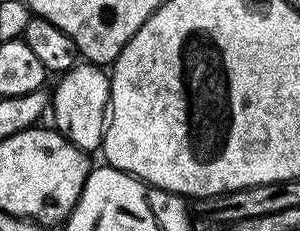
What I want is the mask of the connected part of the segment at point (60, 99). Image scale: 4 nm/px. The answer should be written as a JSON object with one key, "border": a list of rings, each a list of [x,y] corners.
{"border":[[[80,61],[58,76],[55,92],[50,92],[49,115],[55,118],[54,130],[73,145],[88,153],[98,152],[103,145],[103,132],[109,118],[111,80],[102,66]]]}

